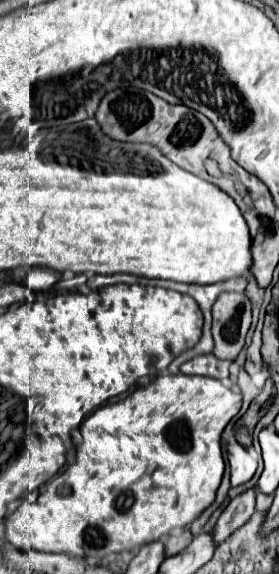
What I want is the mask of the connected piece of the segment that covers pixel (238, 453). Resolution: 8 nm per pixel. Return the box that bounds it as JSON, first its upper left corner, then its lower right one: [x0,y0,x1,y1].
[227,441,259,487]

